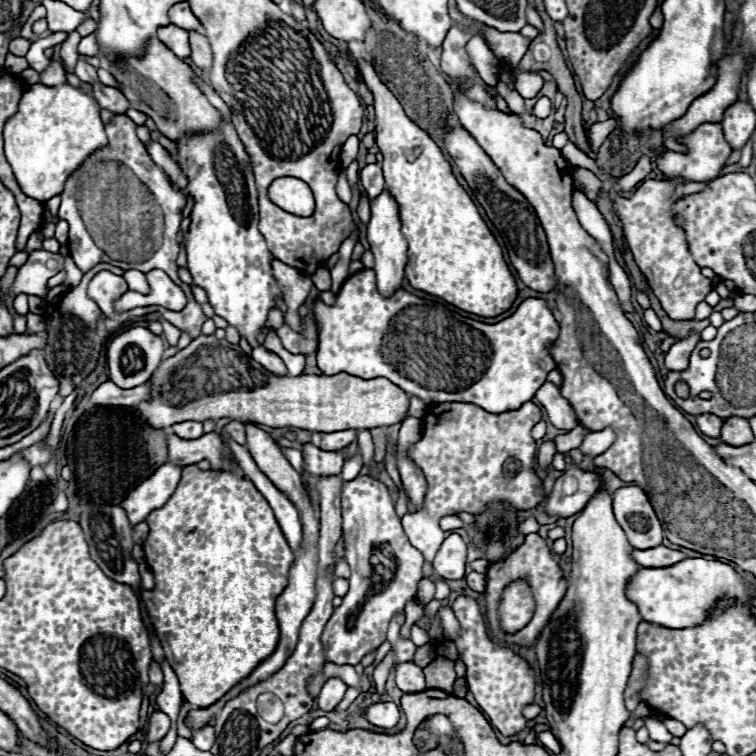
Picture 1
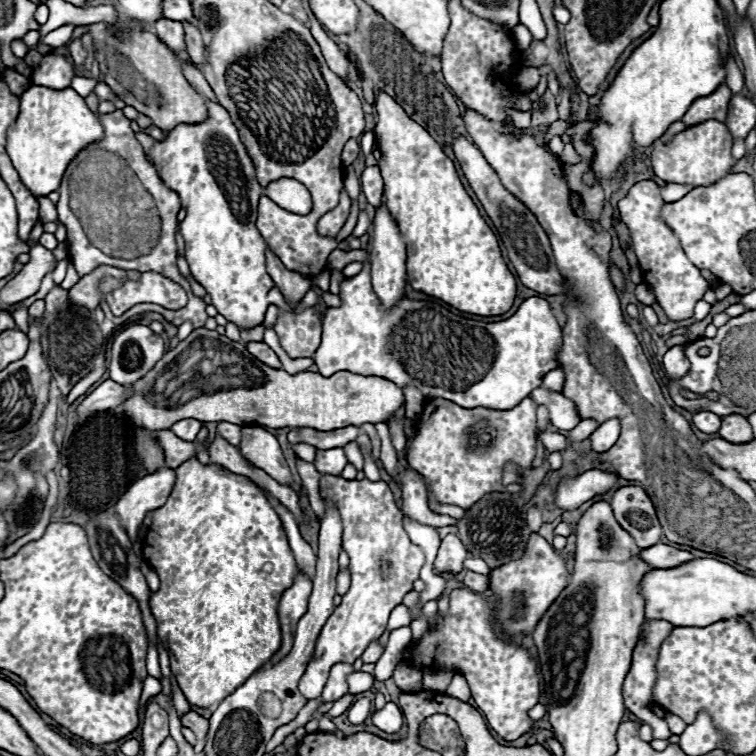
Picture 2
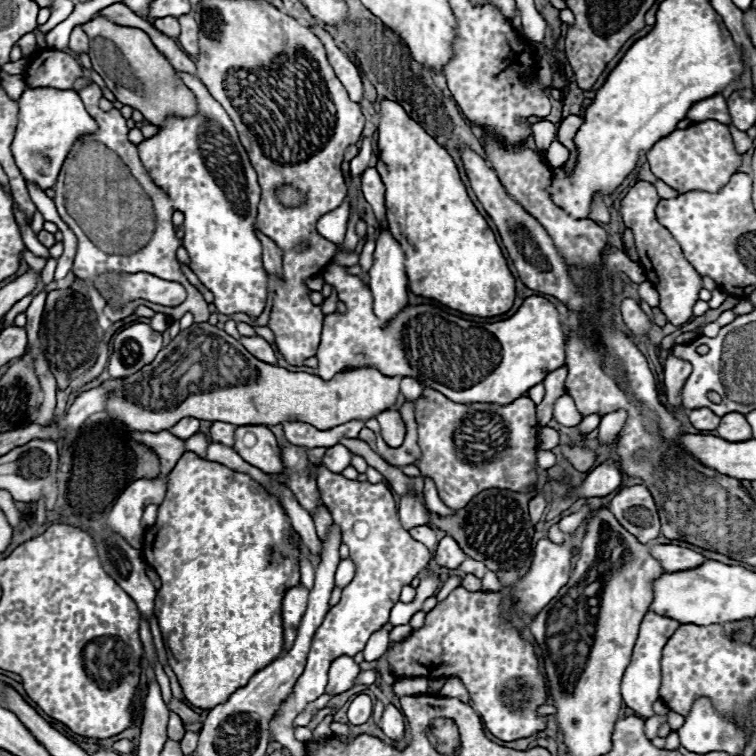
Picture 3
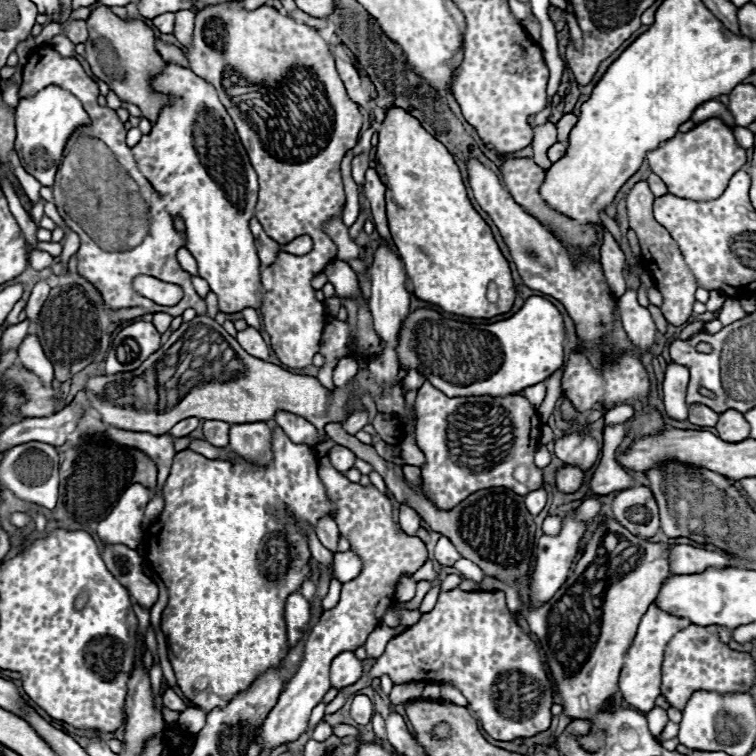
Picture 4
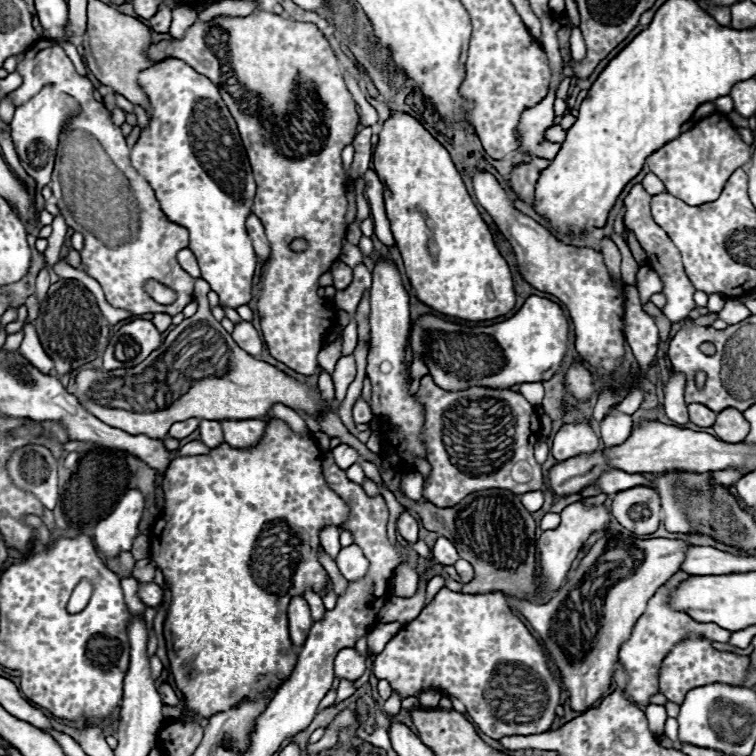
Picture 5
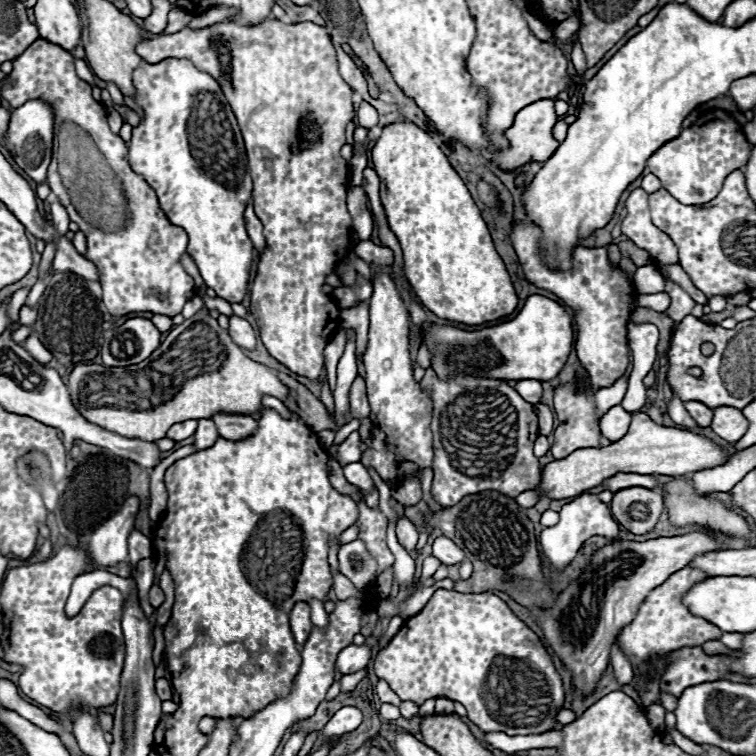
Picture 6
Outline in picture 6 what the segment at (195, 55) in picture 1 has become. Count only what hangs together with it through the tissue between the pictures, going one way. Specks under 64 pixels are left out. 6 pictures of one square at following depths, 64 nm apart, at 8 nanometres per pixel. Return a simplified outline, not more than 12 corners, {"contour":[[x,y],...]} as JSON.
{"contour":[[172,8],[166,34],[180,32],[192,20],[192,14]]}

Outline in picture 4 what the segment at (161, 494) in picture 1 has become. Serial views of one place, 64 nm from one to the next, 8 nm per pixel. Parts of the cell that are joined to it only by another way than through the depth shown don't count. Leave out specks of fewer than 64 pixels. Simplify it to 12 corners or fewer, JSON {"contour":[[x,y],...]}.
{"contour":[[132,484],[98,524],[104,544],[136,548],[152,494]]}

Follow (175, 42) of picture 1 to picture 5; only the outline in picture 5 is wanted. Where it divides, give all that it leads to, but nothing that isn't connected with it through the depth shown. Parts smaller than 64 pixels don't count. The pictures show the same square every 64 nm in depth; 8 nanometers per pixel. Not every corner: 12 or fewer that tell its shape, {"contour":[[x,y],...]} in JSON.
{"contour":[[160,4],[158,12],[148,20],[154,32],[166,34],[172,10]]}

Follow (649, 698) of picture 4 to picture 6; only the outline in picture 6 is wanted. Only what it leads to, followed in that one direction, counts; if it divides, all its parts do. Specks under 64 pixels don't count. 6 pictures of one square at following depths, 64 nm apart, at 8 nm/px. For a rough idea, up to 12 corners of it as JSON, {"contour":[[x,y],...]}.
{"contour":[[686,566],[640,604],[618,642],[636,674],[648,656],[718,640],[682,596],[706,572]]}

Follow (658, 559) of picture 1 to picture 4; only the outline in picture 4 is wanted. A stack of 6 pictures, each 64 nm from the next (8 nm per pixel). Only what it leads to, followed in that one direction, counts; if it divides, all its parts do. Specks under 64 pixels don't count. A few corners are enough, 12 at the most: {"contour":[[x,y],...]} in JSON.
{"contour":[[678,544],[670,552],[672,574],[740,564],[730,556]]}

